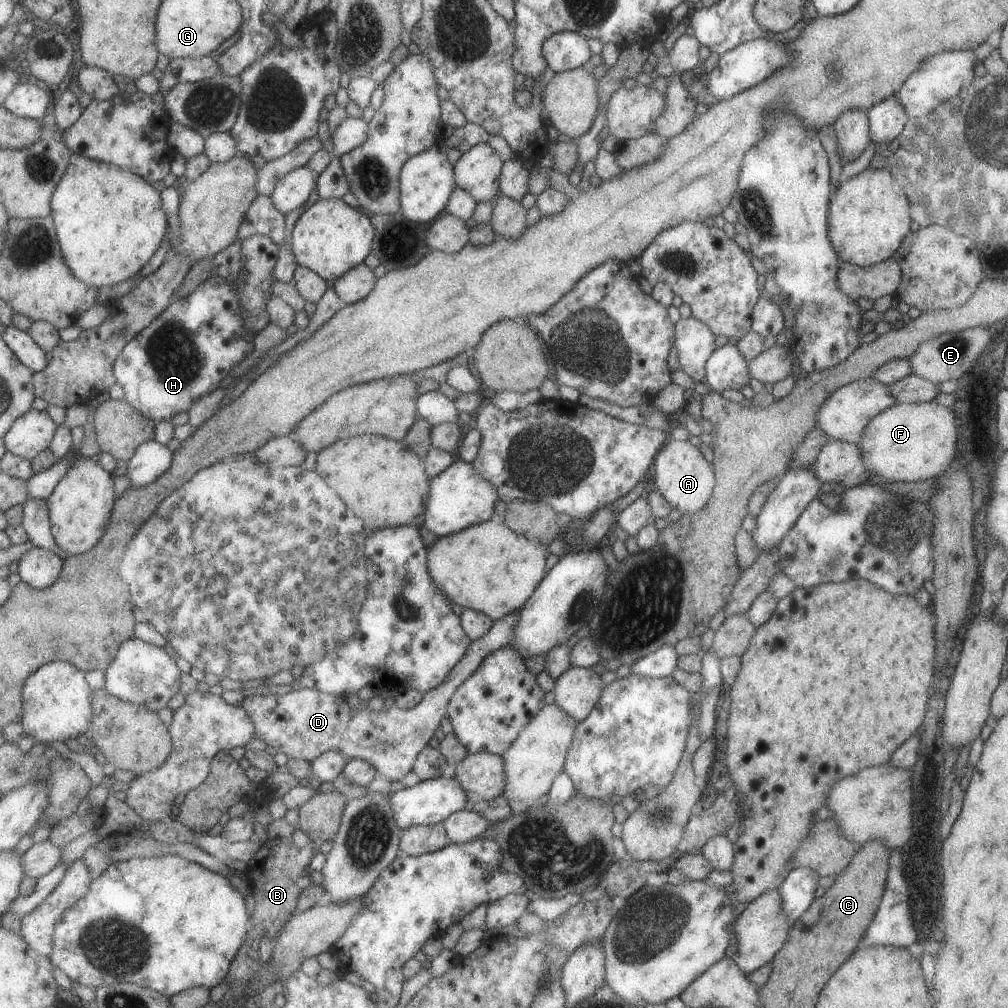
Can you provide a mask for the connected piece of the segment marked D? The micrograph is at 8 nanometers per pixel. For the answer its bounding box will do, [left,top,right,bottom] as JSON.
[242,607,521,784]

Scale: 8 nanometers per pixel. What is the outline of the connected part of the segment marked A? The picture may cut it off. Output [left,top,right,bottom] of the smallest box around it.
[649,438,714,514]

